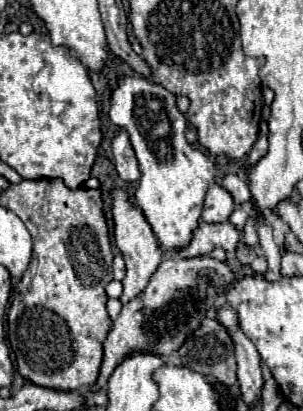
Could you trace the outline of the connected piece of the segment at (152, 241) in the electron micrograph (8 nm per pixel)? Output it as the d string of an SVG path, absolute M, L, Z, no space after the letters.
M121 188L111 190L111 214L113 214L113 224L115 224L115 232L113 232L115 246L119 248L119 252L125 258L125 264L127 264L127 274L123 278L123 296L121 296L121 302L125 304L125 302L133 300L137 294L141 294L141 290L147 286L149 278L155 274L157 266L163 260L163 250L159 248L159 242L157 242L149 222L145 220L143 212L129 202L127 192Z

